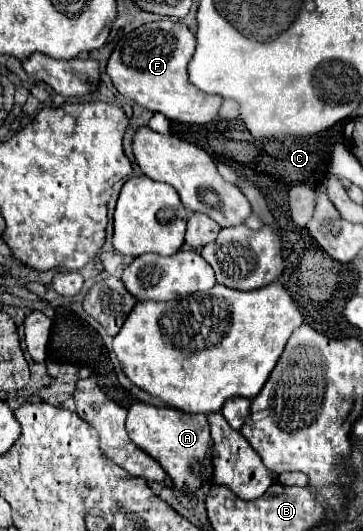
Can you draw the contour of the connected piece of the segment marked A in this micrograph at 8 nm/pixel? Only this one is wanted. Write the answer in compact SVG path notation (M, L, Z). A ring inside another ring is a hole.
M136 402L128 410L126 432L130 440L148 452L172 478L172 484L182 492L196 492L212 474L212 436L204 414L186 414L178 408L152 406Z

